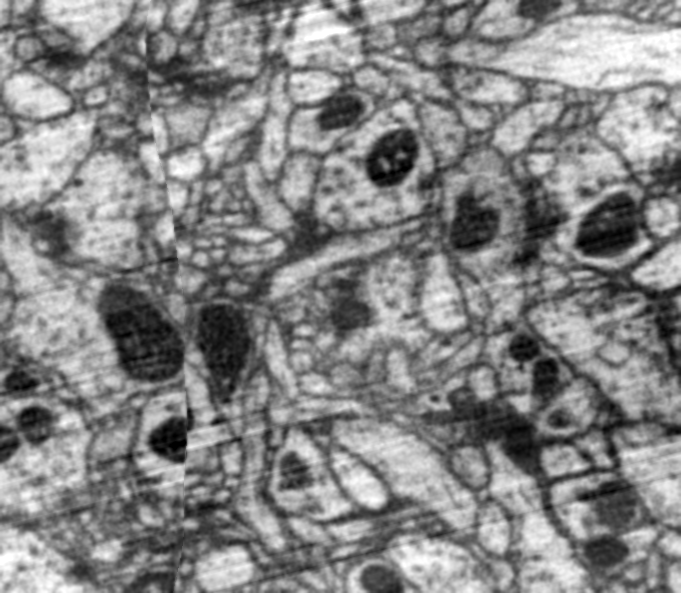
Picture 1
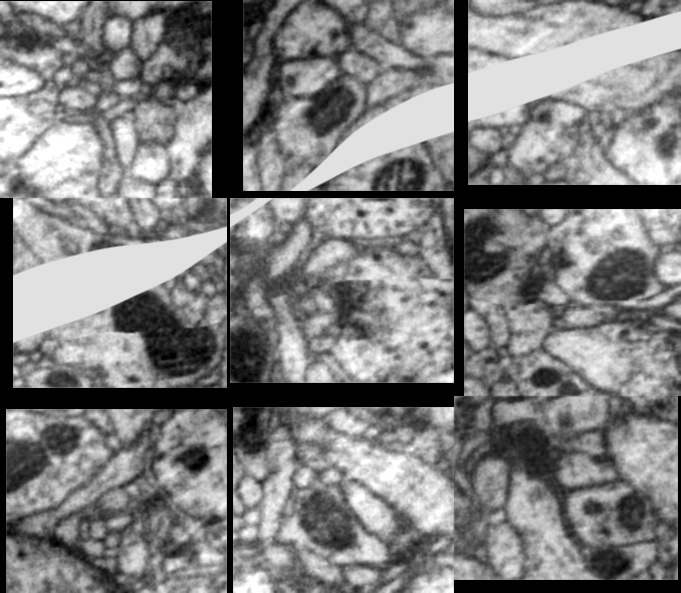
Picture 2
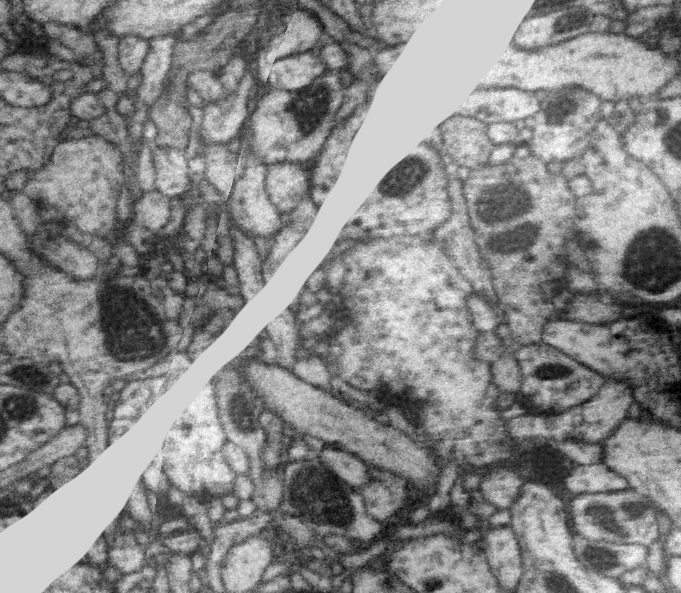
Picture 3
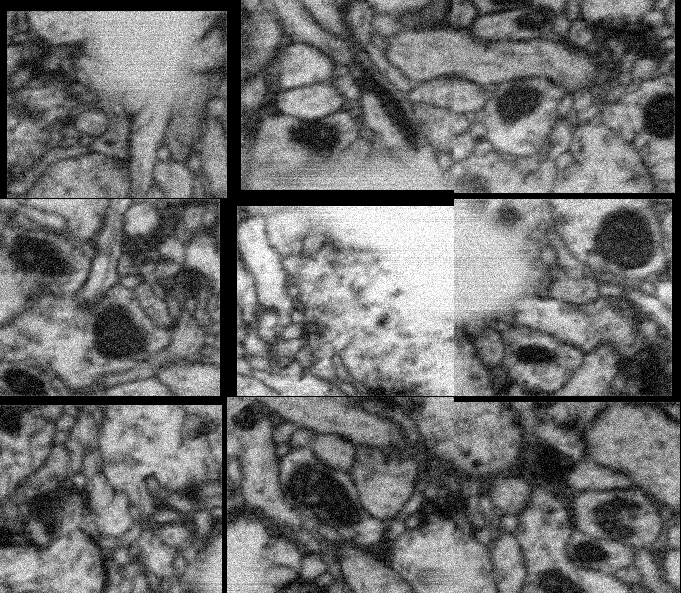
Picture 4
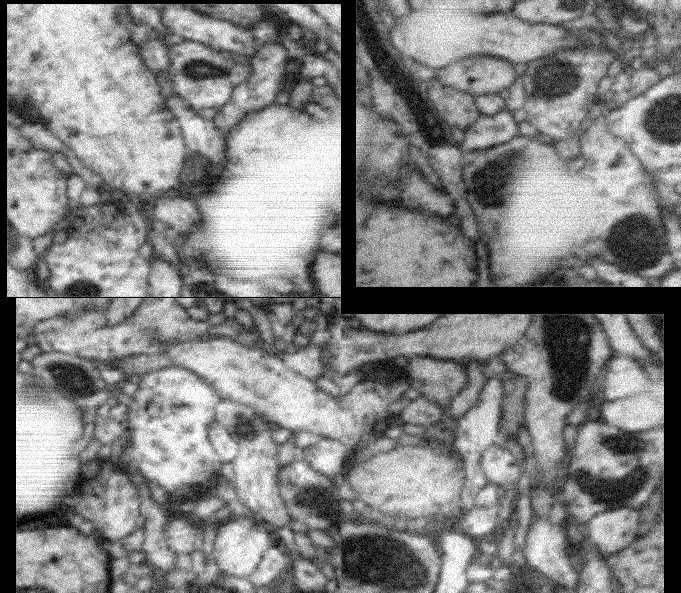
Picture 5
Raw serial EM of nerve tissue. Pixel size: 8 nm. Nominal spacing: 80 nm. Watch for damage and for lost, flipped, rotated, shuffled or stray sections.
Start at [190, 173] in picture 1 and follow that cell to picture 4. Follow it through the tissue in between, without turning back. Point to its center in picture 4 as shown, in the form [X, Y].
[173, 178]

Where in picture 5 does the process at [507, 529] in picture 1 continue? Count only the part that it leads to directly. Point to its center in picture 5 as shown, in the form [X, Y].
[165, 290]

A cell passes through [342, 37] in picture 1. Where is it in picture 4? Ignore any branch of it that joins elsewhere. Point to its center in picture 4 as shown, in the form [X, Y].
[300, 65]

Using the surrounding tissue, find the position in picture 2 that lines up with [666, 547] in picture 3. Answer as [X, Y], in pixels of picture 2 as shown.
[667, 548]

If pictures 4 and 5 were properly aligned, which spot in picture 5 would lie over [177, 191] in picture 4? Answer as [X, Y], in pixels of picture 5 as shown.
[508, 484]

